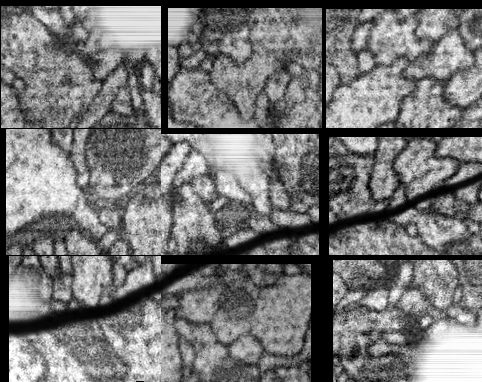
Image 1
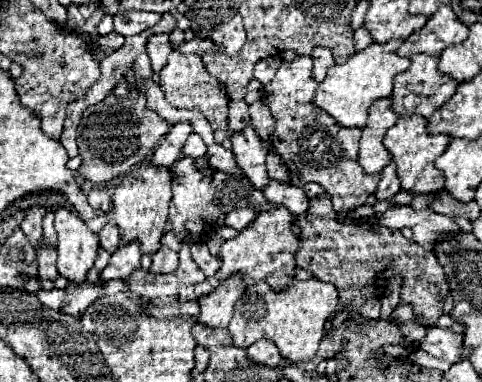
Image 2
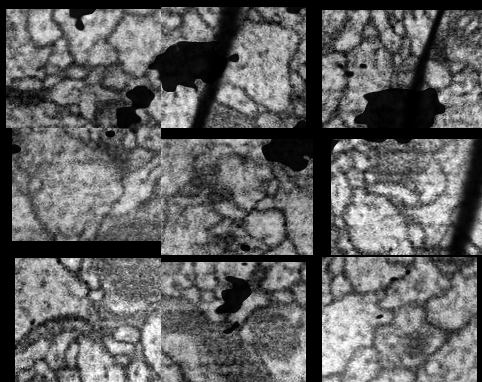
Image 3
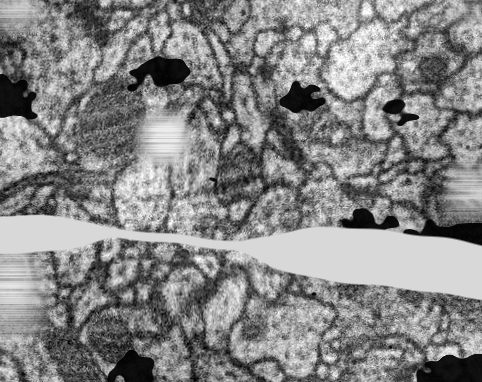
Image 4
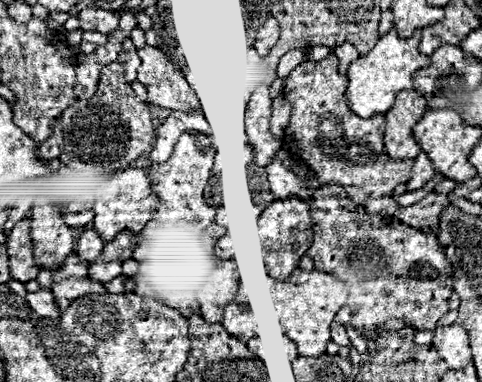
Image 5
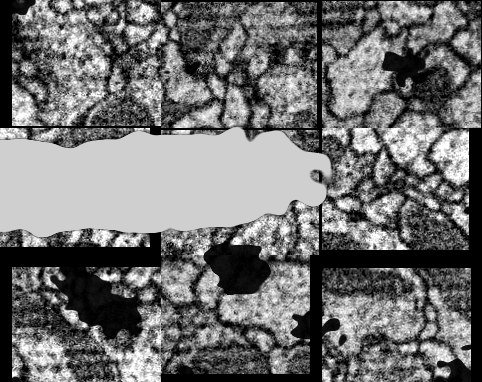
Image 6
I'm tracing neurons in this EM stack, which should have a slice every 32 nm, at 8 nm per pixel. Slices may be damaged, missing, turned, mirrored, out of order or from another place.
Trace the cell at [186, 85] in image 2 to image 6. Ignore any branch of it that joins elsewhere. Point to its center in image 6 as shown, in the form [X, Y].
[183, 87]

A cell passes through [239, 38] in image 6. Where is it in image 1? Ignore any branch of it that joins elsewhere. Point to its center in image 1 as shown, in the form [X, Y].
[237, 44]

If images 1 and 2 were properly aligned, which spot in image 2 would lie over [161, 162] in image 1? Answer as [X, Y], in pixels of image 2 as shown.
[160, 143]

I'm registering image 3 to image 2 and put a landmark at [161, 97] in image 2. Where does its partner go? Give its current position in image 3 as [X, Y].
[345, 240]

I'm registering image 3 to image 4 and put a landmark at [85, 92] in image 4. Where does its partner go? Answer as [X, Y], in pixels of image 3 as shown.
[104, 219]

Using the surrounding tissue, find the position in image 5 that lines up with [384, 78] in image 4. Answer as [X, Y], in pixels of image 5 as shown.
[404, 97]

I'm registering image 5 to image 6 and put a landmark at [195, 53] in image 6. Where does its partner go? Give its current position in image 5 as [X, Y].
[171, 56]

